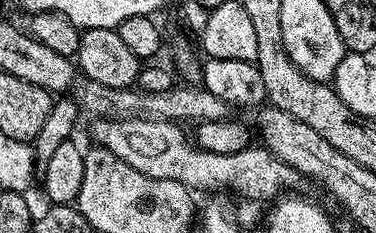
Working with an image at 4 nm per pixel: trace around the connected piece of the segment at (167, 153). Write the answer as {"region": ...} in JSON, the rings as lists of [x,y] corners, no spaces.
{"region":[[[99,118],[92,123],[93,142],[107,152],[115,152],[123,164],[131,164],[135,172],[143,172],[152,178],[175,180],[188,186],[190,191],[205,190],[217,192],[224,188],[234,190],[253,202],[276,199],[288,186],[299,181],[296,170],[292,170],[283,160],[276,158],[270,150],[257,144],[250,144],[245,150],[234,155],[217,155],[215,152],[201,150],[181,132],[182,127],[159,118]]]}

